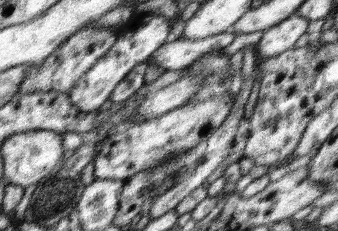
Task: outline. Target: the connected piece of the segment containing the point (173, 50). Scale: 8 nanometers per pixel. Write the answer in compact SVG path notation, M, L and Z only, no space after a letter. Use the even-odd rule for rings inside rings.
M228 30L203 39L180 38L162 44L156 52L152 52L152 58L148 58L146 63L157 64L166 71L186 69L200 54L206 54L208 50L216 50L216 48L226 48L234 38L236 34Z

